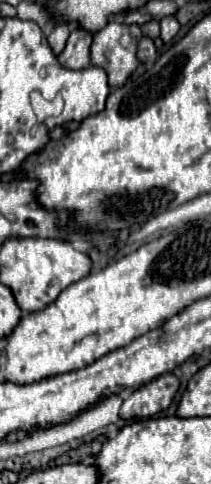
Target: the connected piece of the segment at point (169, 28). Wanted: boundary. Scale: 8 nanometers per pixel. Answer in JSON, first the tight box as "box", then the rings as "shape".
{"box":[160,16,180,42],"shape":[[[174,16],[164,18],[164,20],[160,22],[160,26],[162,26],[162,34],[160,34],[160,38],[162,38],[164,42],[170,42],[170,40],[178,34],[178,30],[180,30],[180,24],[178,24],[178,20],[176,20]]]}

